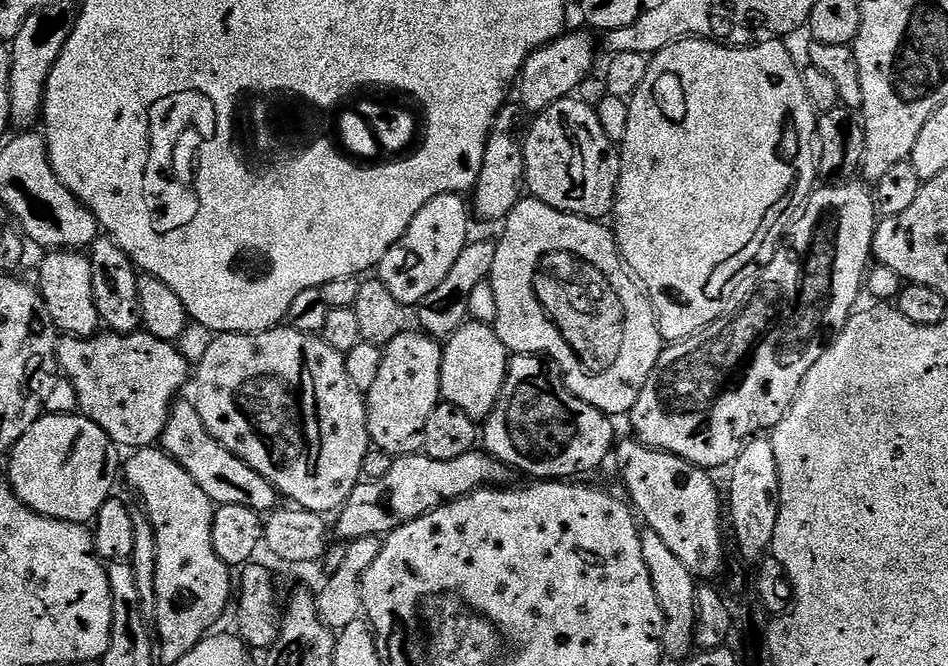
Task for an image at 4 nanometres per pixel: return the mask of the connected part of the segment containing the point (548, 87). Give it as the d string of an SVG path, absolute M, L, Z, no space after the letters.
M571 32L550 41L537 52L531 52L528 61L521 68L518 77L518 100L525 113L539 114L545 112L554 102L569 99L589 72L597 67L596 44L587 36L589 33Z

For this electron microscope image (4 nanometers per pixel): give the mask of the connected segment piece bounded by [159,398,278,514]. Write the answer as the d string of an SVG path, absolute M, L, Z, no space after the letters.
M177 399L172 405L172 412L160 436L159 443L164 452L170 454L170 458L174 458L174 462L178 462L178 466L182 466L182 470L186 470L186 474L190 474L190 478L194 478L194 482L202 486L202 490L206 490L213 505L246 506L261 514L271 513L278 504L275 486L266 482L266 478L262 478L258 470L246 466L242 458L223 448L206 430L195 403L191 399L184 399Z

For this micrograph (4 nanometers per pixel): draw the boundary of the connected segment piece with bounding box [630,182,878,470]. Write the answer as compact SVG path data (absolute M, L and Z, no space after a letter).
M836 182L831 186L824 186L828 188L817 187L803 205L805 208L804 213L800 216L800 221L793 228L791 225L790 231L783 237L772 261L765 268L761 268L760 275L751 281L750 288L753 288L753 292L744 301L741 299L723 318L715 320L710 327L702 329L701 332L697 332L688 340L672 342L665 347L664 353L660 355L650 374L650 378L646 378L646 386L642 386L642 394L638 394L638 402L634 402L630 413L632 428L636 431L633 432L635 439L639 440L644 447L656 448L659 452L669 452L699 468L727 469L738 458L738 454L742 454L744 445L749 440L780 425L782 418L790 410L810 366L814 366L814 362L818 362L818 358L822 358L825 348L828 347L833 337L848 324L848 319L851 318L857 307L857 305L855 306L856 299L859 298L860 292L862 296L862 289L866 284L866 273L869 271L870 261L873 259L872 243L878 217L876 203L872 201L872 192L863 183L860 183L861 185L852 183L856 182Z

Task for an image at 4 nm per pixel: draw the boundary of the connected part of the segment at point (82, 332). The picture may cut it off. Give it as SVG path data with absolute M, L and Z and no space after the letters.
M52 250L40 264L38 291L50 310L50 318L66 336L94 336L101 327L100 315L94 302L92 261L80 250Z

